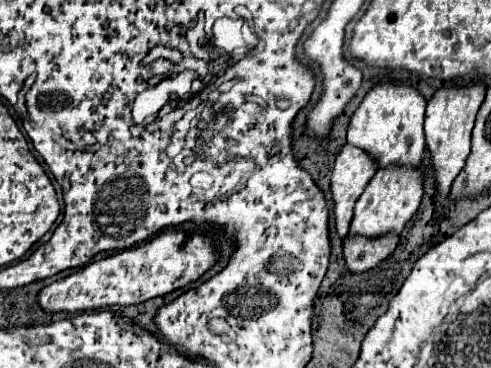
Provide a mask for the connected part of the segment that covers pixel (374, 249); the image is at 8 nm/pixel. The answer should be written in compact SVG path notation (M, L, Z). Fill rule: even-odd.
M395 232L381 234L377 238L349 234L343 240L343 254L349 272L365 272L383 262L397 246L399 236Z

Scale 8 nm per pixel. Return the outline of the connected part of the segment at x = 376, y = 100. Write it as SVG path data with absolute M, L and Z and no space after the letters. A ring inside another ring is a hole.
M379 82L367 92L363 102L351 116L347 128L347 142L369 152L381 168L391 162L417 166L423 160L427 148L423 134L425 104L427 102L423 94L419 94L413 86L395 86L389 82Z

